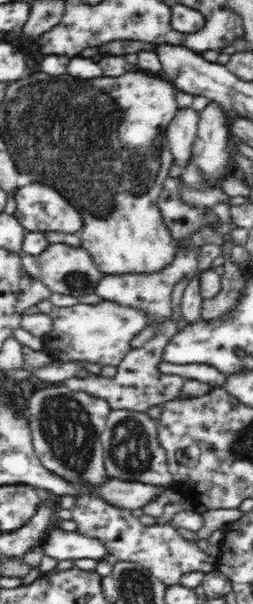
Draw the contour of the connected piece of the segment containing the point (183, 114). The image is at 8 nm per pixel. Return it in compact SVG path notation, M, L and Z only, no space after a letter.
M192 107L177 109L168 125L166 138L171 154L170 160L174 160L174 163L177 163L181 169L184 169L192 158L191 150L197 135L199 118L199 113Z

